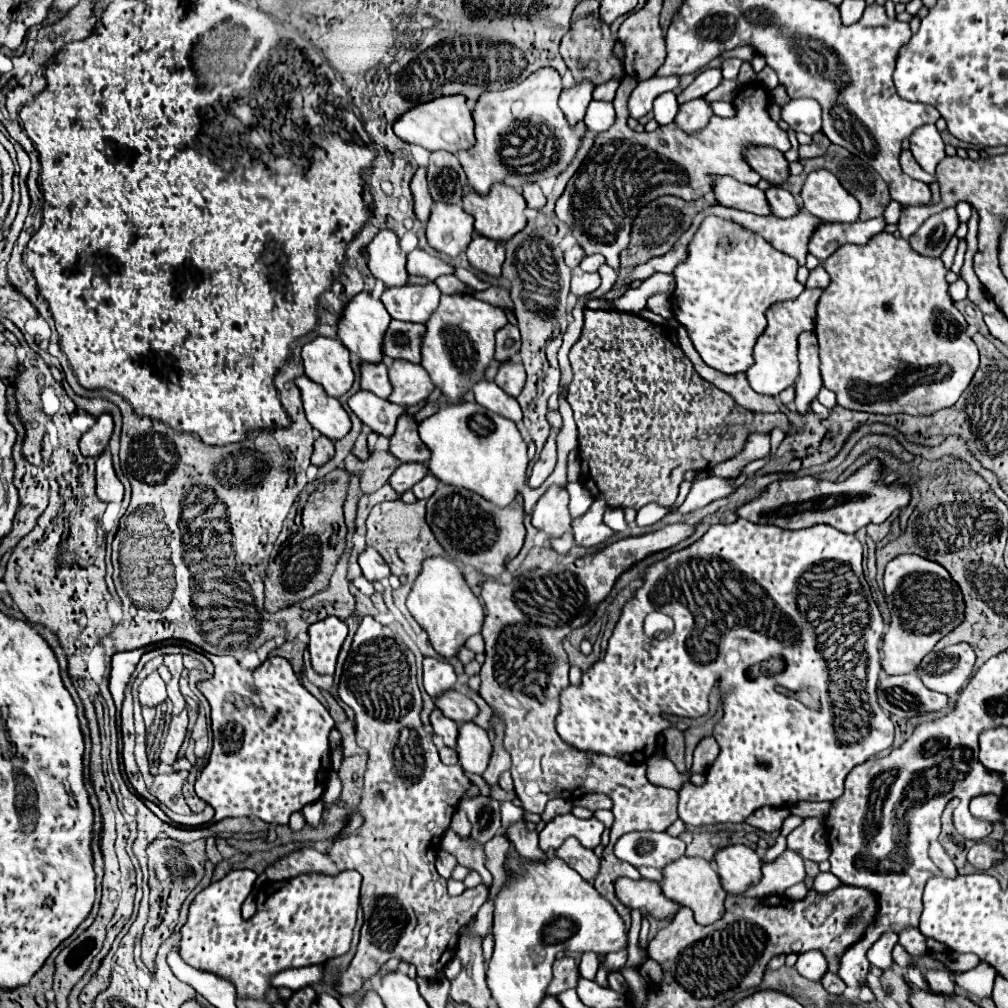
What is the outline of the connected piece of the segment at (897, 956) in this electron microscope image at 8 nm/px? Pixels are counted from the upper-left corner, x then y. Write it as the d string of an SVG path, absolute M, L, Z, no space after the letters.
M900 944L894 946L894 950L892 950L892 960L894 960L894 964L898 964L898 966L902 966L902 968L906 968L908 964L914 962L914 958L912 958Z

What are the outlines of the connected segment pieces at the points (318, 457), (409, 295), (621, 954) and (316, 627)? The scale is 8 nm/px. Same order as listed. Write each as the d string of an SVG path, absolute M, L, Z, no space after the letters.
M326 436L316 438L316 442L314 442L314 452L312 452L312 464L314 464L314 466L322 466L322 464L326 464L332 456L334 456L334 442L328 440Z
M434 284L386 288L380 300L384 302L392 318L424 324L428 316L436 310L436 304L440 300L440 290Z
M618 950L618 952L612 952L612 954L606 954L606 960L604 960L604 968L622 968L628 960L628 952L626 950Z
M336 616L324 618L308 628L308 636L310 636L308 648L310 648L312 668L318 674L334 674L340 646L348 636L346 624Z

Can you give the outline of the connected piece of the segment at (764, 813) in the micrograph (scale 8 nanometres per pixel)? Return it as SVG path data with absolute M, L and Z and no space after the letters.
M764 806L764 808L758 808L746 824L758 828L758 830L764 830L764 832L774 832L774 830L780 830L782 828L782 822L786 820L788 816L788 808L772 808L772 806Z

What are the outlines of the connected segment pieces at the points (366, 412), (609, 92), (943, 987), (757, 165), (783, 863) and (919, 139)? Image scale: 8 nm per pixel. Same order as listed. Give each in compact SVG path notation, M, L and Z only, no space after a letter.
M356 392L348 400L350 410L360 418L360 422L364 426L368 426L372 432L386 436L386 438L390 438L394 434L396 422L400 416L404 416L404 414L414 416L414 412L418 412L426 404L427 399L416 406L398 406L388 400L380 400L376 396L372 396L370 392Z
M610 80L608 84L596 86L594 92L592 92L592 100L606 100L606 102L612 102L612 100L614 100L614 94L616 94L616 88L618 88L618 80Z
M926 970L924 978L928 982L928 988L936 994L954 994L954 982L952 976L946 970Z
M748 146L744 150L744 160L752 166L752 170L756 170L764 180L768 180L774 186L782 184L790 176L788 174L788 160L776 148Z
M784 850L772 864L764 864L762 874L762 880L746 890L743 896L764 898L770 894L784 894L786 888L794 886L796 882L802 882L806 876L800 854L792 850Z
M924 124L922 128L916 128L910 136L910 152L914 154L916 162L930 174L934 174L938 162L946 156L944 142L940 132L934 124Z

